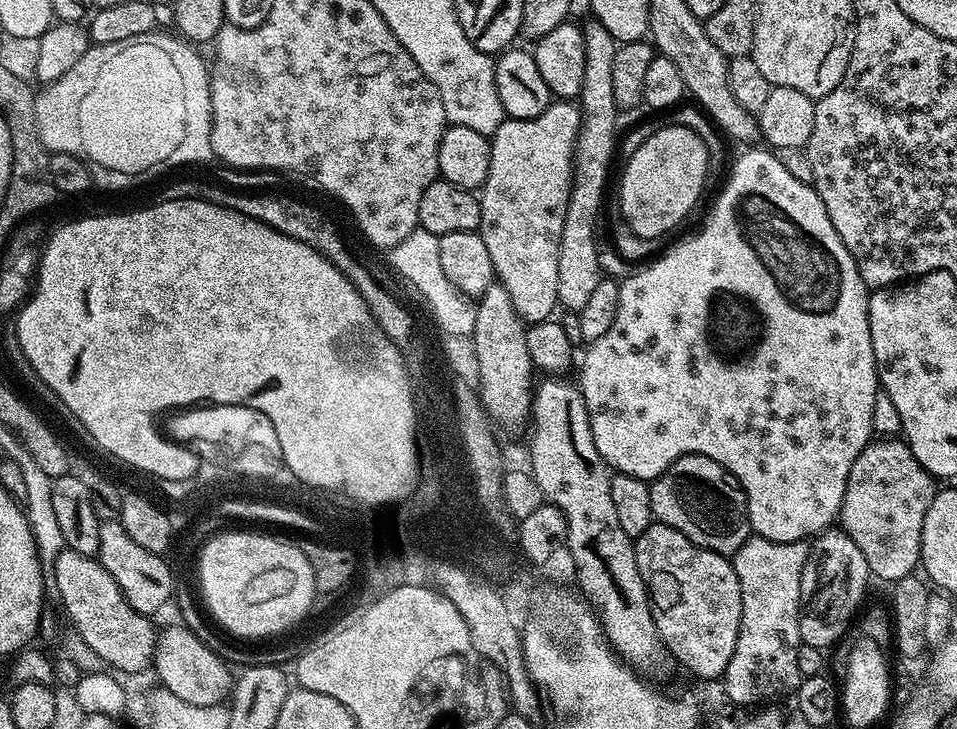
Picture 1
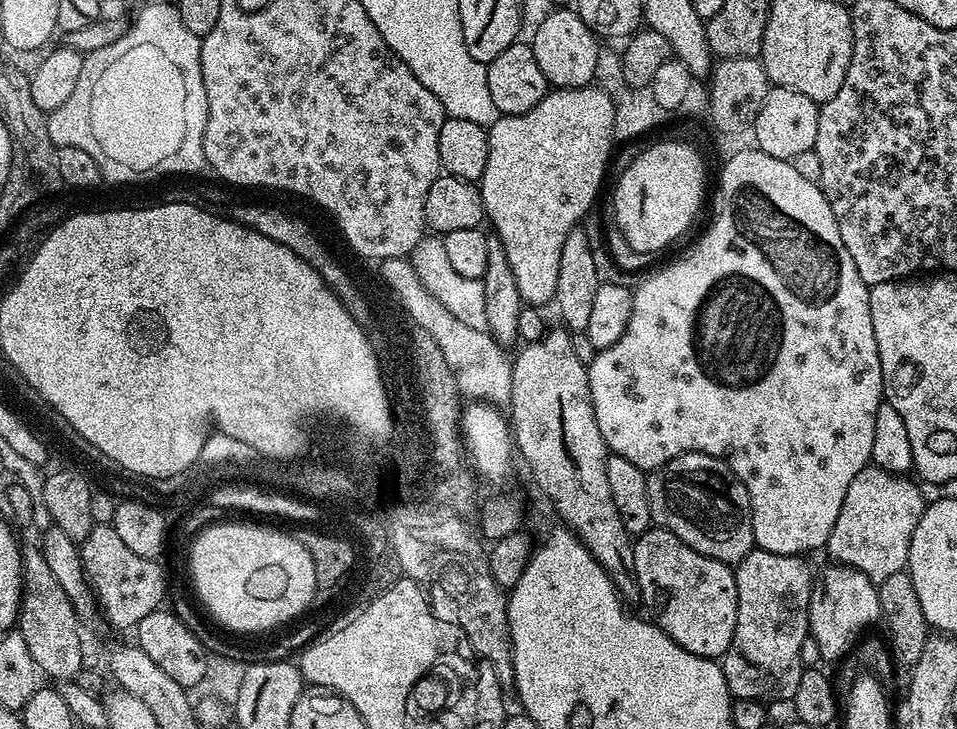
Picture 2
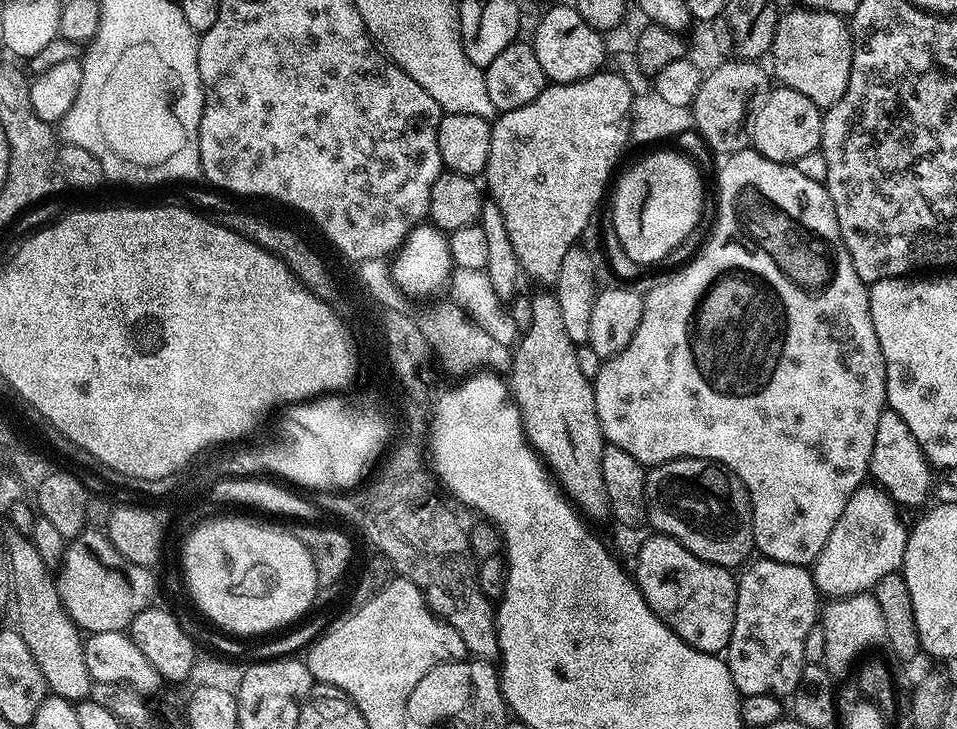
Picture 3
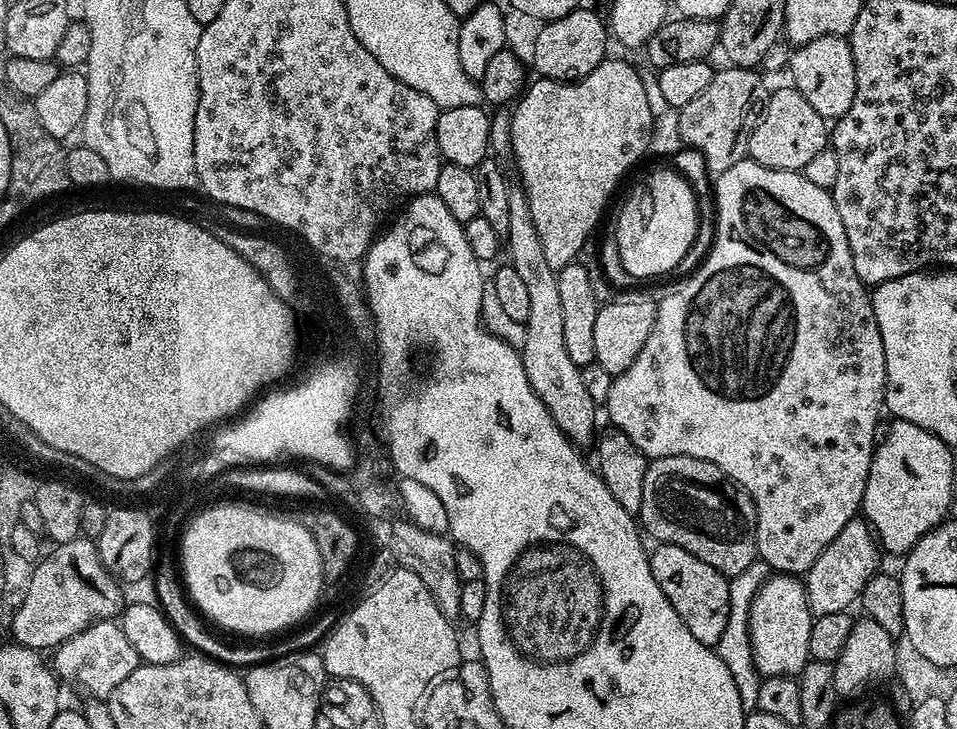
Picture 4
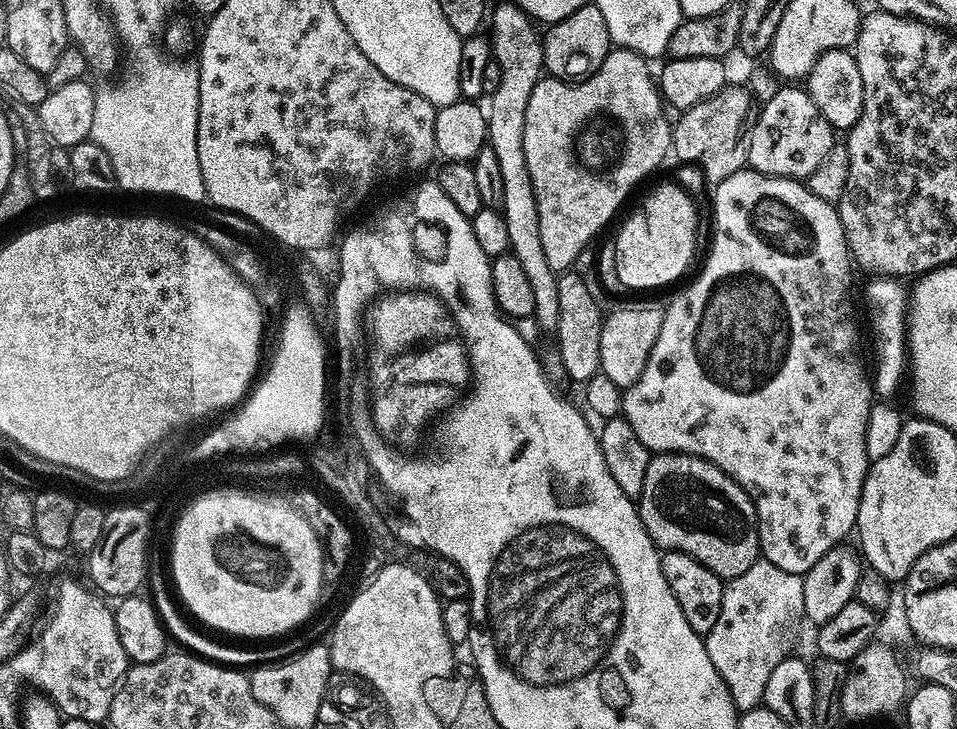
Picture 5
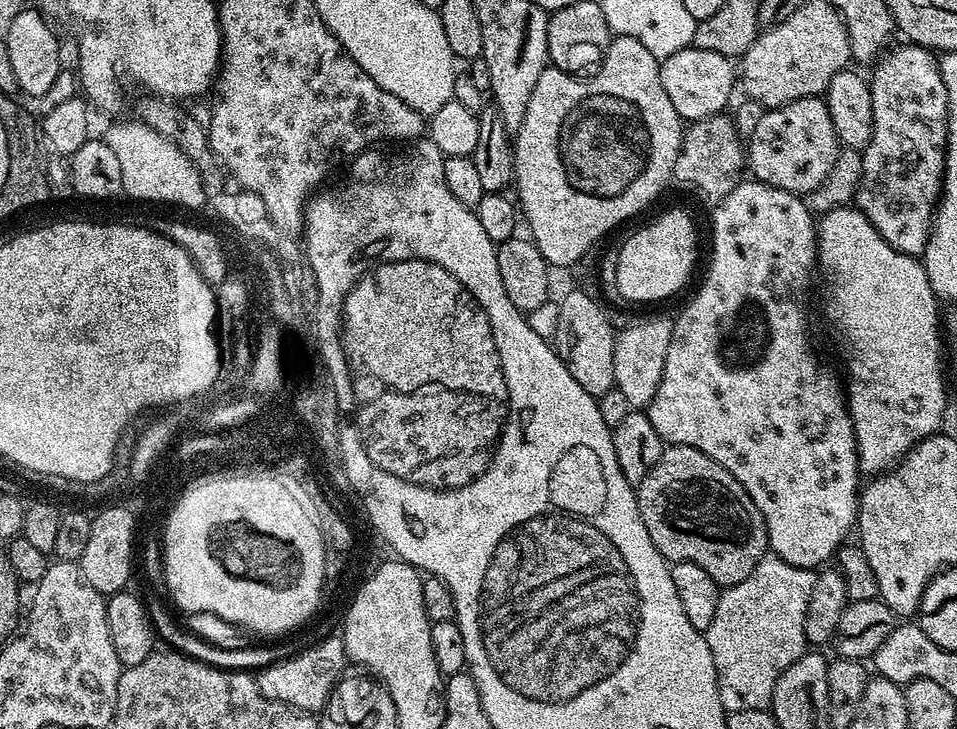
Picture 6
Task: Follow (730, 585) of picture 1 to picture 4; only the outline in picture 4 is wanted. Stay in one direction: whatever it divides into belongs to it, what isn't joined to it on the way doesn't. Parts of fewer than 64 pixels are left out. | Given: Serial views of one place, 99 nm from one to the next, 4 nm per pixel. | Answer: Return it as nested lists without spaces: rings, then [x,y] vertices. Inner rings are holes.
[[[657,543],[655,547],[651,549],[648,561],[654,582],[658,582],[658,590],[666,594],[670,606],[678,612],[678,618],[686,622],[686,630],[690,630],[698,642],[716,645],[718,638],[722,638],[722,630],[726,630],[730,614],[729,577],[714,570],[714,566],[706,566],[702,558],[694,558],[694,554],[690,554],[690,550],[682,550],[682,546]]]

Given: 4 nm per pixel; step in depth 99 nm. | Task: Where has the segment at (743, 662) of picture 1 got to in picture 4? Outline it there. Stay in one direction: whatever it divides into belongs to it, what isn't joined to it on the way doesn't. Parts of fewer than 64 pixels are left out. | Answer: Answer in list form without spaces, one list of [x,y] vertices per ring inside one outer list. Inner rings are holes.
[[[772,574],[756,591],[748,611],[748,637],[752,647],[754,666],[761,677],[795,677],[810,659],[810,630],[813,622],[812,608],[808,605],[808,590],[805,581],[796,574]]]

